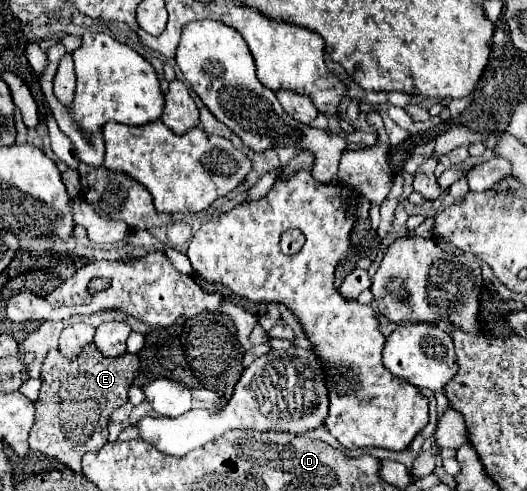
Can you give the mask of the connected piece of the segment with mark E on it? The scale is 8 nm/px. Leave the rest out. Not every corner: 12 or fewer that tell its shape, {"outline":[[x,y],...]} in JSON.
{"outline":[[135,354],[45,356],[29,448],[81,474],[127,402]]}

